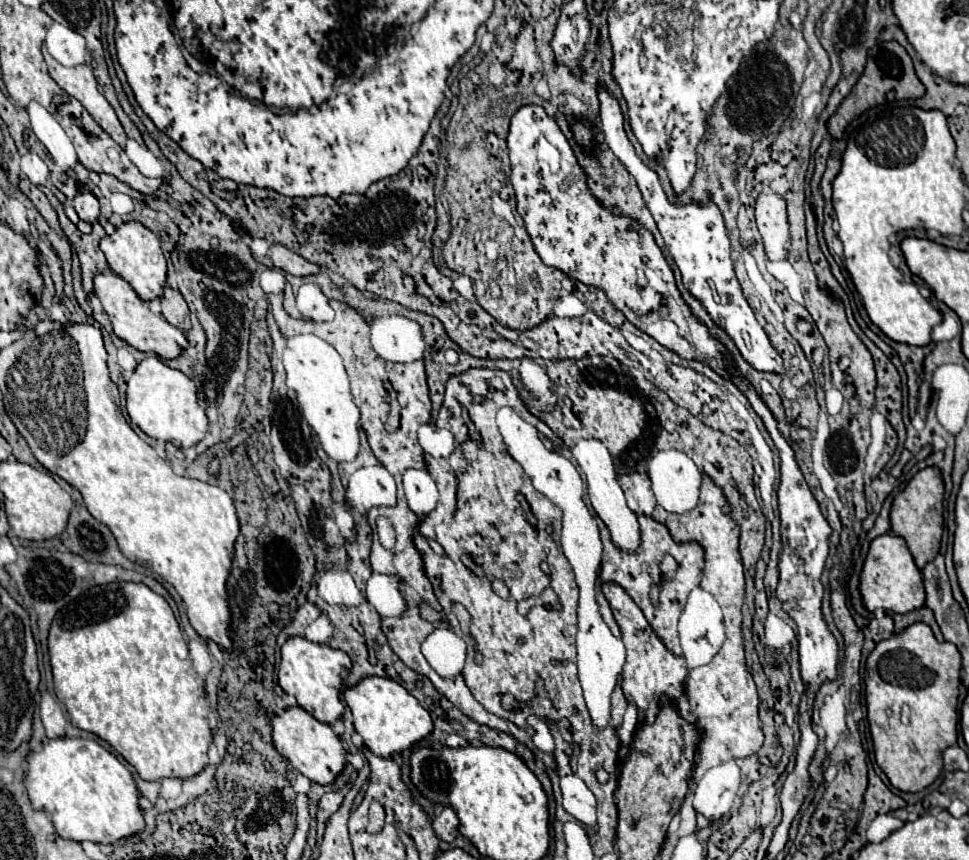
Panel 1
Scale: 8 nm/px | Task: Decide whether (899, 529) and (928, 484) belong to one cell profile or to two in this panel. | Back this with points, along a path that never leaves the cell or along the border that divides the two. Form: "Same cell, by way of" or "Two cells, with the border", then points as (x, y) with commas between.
Same cell, by way of (921, 511)

